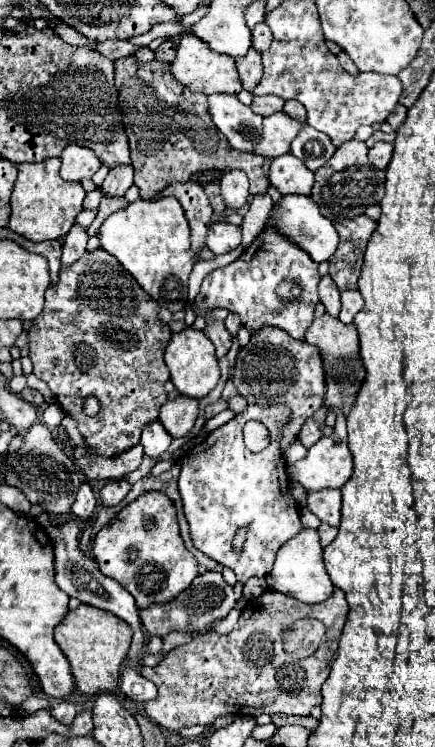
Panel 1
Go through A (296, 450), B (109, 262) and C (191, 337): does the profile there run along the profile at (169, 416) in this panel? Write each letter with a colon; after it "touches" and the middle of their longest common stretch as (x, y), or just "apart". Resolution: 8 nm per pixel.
A: apart
B: touches (159, 409)
C: touches (189, 396)

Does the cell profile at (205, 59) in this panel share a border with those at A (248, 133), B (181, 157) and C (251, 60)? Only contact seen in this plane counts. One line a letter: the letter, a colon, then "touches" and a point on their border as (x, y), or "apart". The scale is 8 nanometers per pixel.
A: touches (223, 93)
B: touches (184, 84)
C: touches (238, 73)

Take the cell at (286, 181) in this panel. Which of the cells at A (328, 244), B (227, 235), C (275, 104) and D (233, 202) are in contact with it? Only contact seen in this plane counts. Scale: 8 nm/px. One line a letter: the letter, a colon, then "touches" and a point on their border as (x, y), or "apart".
A: touches (296, 193)
B: apart
C: apart
D: apart

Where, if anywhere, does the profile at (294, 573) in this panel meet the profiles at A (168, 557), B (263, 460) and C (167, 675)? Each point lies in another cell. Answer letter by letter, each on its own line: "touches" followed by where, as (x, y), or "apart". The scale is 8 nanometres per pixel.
A: apart
B: touches (279, 549)
C: touches (301, 600)

